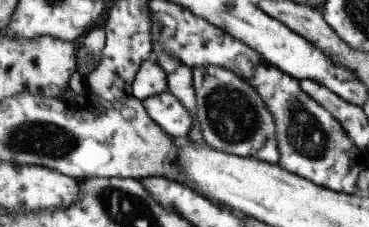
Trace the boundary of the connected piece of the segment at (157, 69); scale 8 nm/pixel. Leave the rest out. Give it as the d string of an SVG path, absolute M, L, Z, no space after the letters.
M152 57L144 60L137 69L131 83L131 96L142 101L143 99L161 94L166 90L164 70Z

